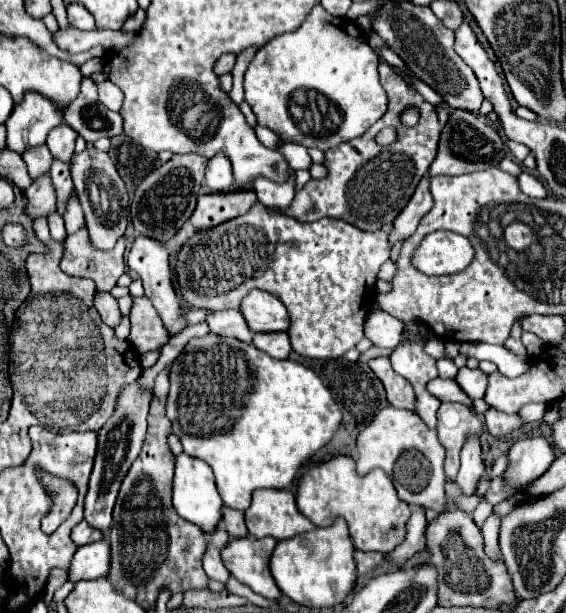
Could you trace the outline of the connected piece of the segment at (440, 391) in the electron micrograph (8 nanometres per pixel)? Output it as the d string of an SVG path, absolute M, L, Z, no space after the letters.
M435 378L427 384L427 390L437 396L439 400L451 400L453 394L457 392L457 384L451 382L451 380L441 380L441 378Z

